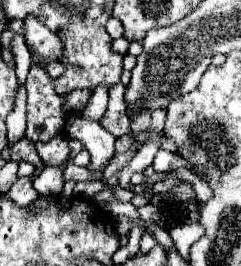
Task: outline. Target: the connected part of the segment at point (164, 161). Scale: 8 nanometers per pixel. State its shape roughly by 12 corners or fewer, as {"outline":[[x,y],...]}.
{"outline":[[158,151],[154,171],[170,173],[190,167],[186,159],[172,151]]}

